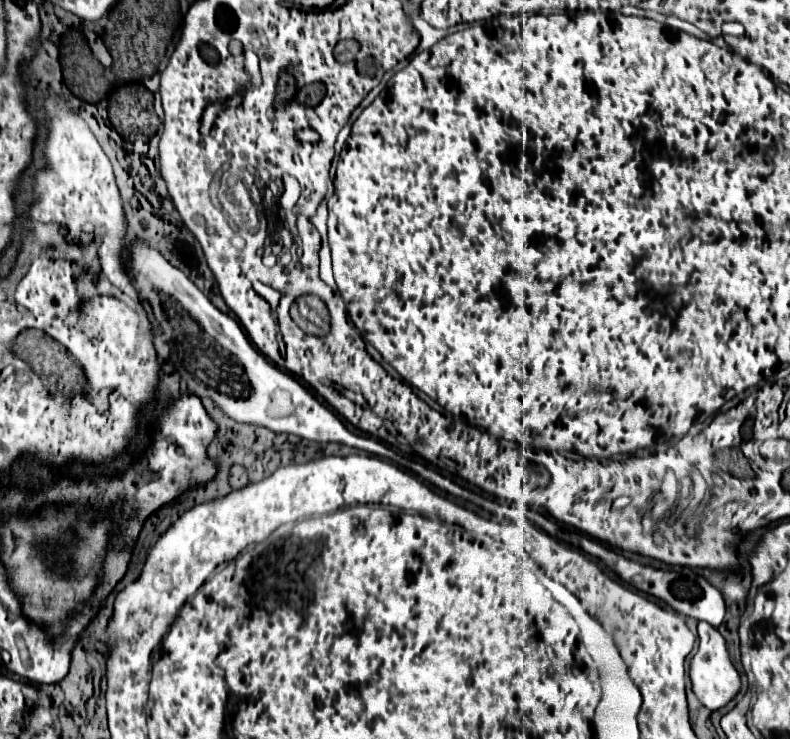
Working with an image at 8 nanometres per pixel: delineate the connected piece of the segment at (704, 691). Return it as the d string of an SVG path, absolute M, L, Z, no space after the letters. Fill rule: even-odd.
M698 622L698 636L700 636L700 646L698 646L698 652L694 654L692 664L690 664L692 692L696 694L696 698L700 700L700 704L704 708L718 710L718 708L726 706L740 690L740 676L730 662L724 638L720 636L720 632L714 626L710 626L706 622Z

